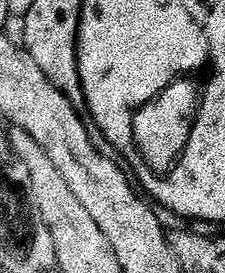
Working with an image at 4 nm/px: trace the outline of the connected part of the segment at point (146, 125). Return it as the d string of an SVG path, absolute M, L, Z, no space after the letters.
M176 81L169 83L157 97L139 106L134 115L134 139L140 157L152 170L161 175L176 168L176 162L188 146L192 128L196 126L196 113L200 110L202 93L192 81Z

